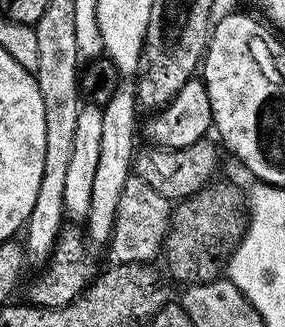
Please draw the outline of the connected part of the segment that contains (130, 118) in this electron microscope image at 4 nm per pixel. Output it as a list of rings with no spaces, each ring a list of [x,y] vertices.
[[[121,86],[114,94],[108,97],[103,104],[103,143],[99,149],[99,166],[95,170],[95,186],[91,186],[91,210],[87,217],[87,225],[89,224],[89,232],[87,228],[87,236],[90,241],[93,240],[97,244],[101,244],[110,239],[113,235],[113,223],[117,217],[117,207],[119,206],[119,198],[123,194],[123,186],[129,181],[131,169],[133,167],[135,145],[133,146],[133,135],[138,135],[139,120],[137,124],[137,108],[139,109],[139,101],[132,87],[126,88]]]

